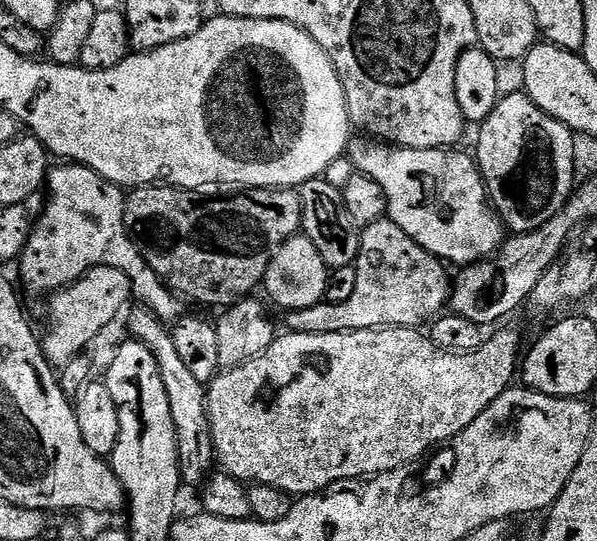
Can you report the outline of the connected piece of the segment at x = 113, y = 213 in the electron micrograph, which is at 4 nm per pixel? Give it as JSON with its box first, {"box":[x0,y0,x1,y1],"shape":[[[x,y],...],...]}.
{"box":[20,161,166,300],"shape":[[[66,161],[49,168],[48,191],[49,189],[45,208],[20,256],[22,279],[28,286],[38,287],[40,294],[50,297],[62,288],[75,283],[82,276],[89,275],[94,267],[115,267],[130,278],[133,294],[139,300],[152,293],[154,289],[166,287],[163,281],[156,281],[158,274],[152,269],[152,265],[148,265],[148,261],[138,250],[138,245],[128,230],[128,195],[123,188],[117,187],[115,183],[109,183],[90,167]]]}

